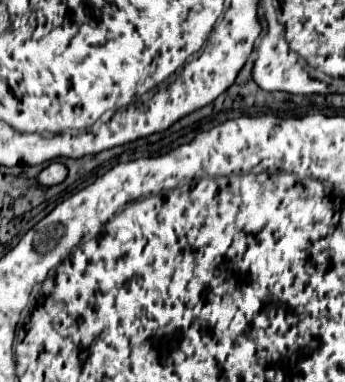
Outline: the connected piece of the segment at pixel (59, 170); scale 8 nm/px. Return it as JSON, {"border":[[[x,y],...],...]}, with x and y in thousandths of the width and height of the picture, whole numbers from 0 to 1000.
{"border":[[[145,427],[116,458],[110,458],[110,474],[133,490],[151,490],[151,484],[168,484],[180,479],[186,469],[197,463],[197,437],[186,427]]]}

